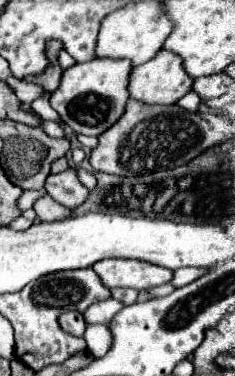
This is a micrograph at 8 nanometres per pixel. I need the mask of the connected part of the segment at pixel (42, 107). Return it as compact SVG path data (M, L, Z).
M43 92L37 100L33 100L31 108L35 108L37 114L41 114L45 120L59 122L59 114L55 114L55 110L49 106L49 92Z

